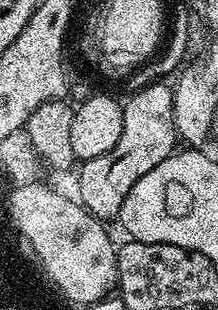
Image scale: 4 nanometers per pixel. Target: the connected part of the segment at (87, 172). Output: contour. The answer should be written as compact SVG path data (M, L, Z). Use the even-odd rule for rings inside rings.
M159 80L151 82L142 90L133 91L129 95L131 98L125 99L122 107L124 128L120 128L120 140L116 140L112 152L104 152L104 156L87 158L77 167L77 170L79 169L79 195L77 194L77 197L89 214L93 214L95 218L99 220L117 219L120 208L124 204L124 196L128 196L128 192L132 192L132 184L136 184L136 180L140 180L140 176L148 176L148 172L152 172L152 168L156 168L156 164L160 164L160 160L175 153L174 142L179 141L179 136L174 127L174 91L169 85L165 86L166 84L165 81Z

